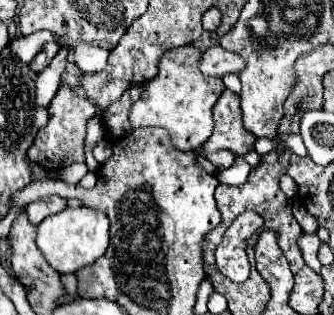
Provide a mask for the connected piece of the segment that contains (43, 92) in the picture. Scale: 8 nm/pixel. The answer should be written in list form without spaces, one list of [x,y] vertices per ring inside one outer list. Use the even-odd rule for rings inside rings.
[[[60,49],[58,55],[52,59],[52,63],[36,75],[36,103],[40,107],[48,107],[50,101],[54,99],[60,87],[60,77],[62,77],[66,59],[68,59],[68,49]]]

